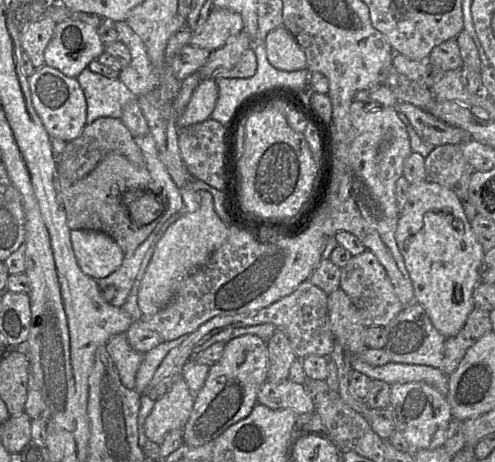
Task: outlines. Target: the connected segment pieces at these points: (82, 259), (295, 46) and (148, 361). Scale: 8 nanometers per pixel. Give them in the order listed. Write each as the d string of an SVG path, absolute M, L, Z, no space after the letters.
M71 230L72 248L78 266L94 280L115 272L124 260L124 253L107 234L94 230Z
M284 26L269 32L264 45L268 61L274 68L287 72L307 69L303 49Z
M119 333L111 336L106 349L123 385L141 394L167 354L179 347L186 337L181 336L173 341L163 342L145 353L140 353L129 345L125 333Z

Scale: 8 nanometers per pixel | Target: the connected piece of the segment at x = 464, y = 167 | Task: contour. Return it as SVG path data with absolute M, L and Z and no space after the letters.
M446 144L435 147L425 158L426 179L452 190L459 198L467 219L471 222L477 214L469 202L468 189L474 170L462 154L460 145Z

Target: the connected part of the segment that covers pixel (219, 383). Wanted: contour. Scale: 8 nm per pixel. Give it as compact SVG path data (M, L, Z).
M252 334L228 341L221 358L210 366L204 386L195 396L193 409L183 430L183 443L203 446L249 416L257 405L257 392L266 381L267 371L267 342Z

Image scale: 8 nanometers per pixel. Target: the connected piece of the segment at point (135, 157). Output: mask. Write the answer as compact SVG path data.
M102 117L89 125L85 125L81 134L76 139L67 142L63 152L56 156L58 157L56 158L56 165L60 186L70 186L74 182L83 179L111 152L123 155L137 166L145 167L143 153L121 119Z

